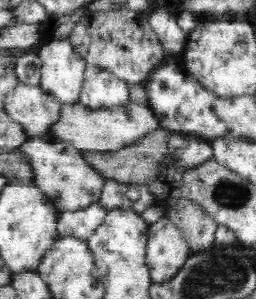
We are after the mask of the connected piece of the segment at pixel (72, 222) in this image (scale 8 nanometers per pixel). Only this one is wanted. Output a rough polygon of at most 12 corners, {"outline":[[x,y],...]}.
{"outline":[[96,202],[58,213],[59,237],[86,241],[108,209]]}

